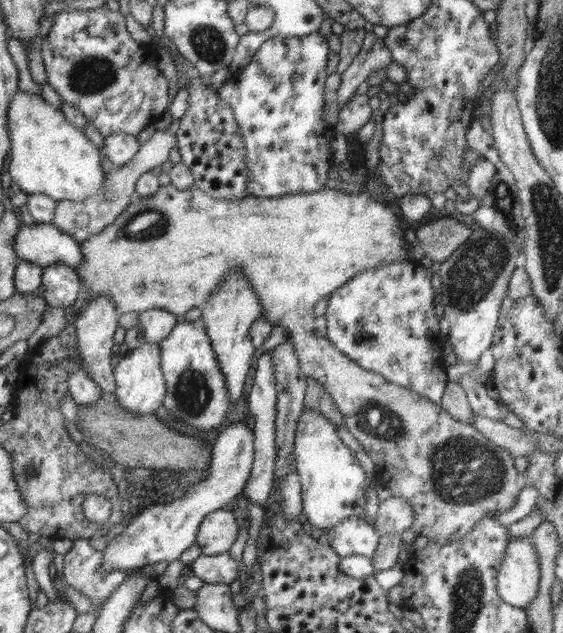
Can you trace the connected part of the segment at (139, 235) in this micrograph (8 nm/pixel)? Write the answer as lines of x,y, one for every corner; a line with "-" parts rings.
172,184
161,185
161,189
147,199
139,199
135,205
130,205
127,210
115,219
113,225
105,226
103,233
89,237
87,241
81,242
81,252
83,252
83,261
74,269
80,277
83,284
87,284
90,293
90,301
98,295
110,295
110,298
117,305
117,314
131,313
131,311
141,314
151,309
167,310
169,314
175,316
183,316
193,308
201,308
203,303
210,298
210,295
216,290
220,283
224,282
226,275
240,267
242,273
246,275
248,282
252,285
255,293
258,295
261,304
263,304
263,318
273,327
282,327
289,335
289,339
294,343
296,356
300,363
301,371
305,372
306,377
316,379
328,391
335,405
343,416
344,422
347,424
349,433
363,445
363,451
375,463
374,477
377,478
382,486
387,487
392,496
404,499
412,507
413,521
404,532
401,533
400,549
408,549
416,537
427,537
429,543
447,544
451,542
459,542
479,523
484,515
494,513
494,511
507,511
517,501
520,492
517,484
517,470
515,469
513,458
511,455
498,447
490,439
487,439
481,432
477,431
470,423
457,421
446,409
443,409
439,403
435,403
423,395
414,392
387,381
382,375
372,372
371,370
359,367
353,360
350,360
344,353
341,353
326,337
320,338
313,331
313,323
316,317
314,316
314,307
317,301
324,299
331,293
335,292
338,287
346,284
356,273
361,273
364,269
376,268
380,265
398,262
413,262
407,256
407,240
405,240
405,226
403,225
395,207
389,207
383,203
379,203
376,199
371,198
364,190
355,190
349,188
345,191
338,191
326,188
321,192
302,193
297,195
287,195
281,197
247,197
243,201
219,201
213,199
198,189
195,185
185,189
175,188

